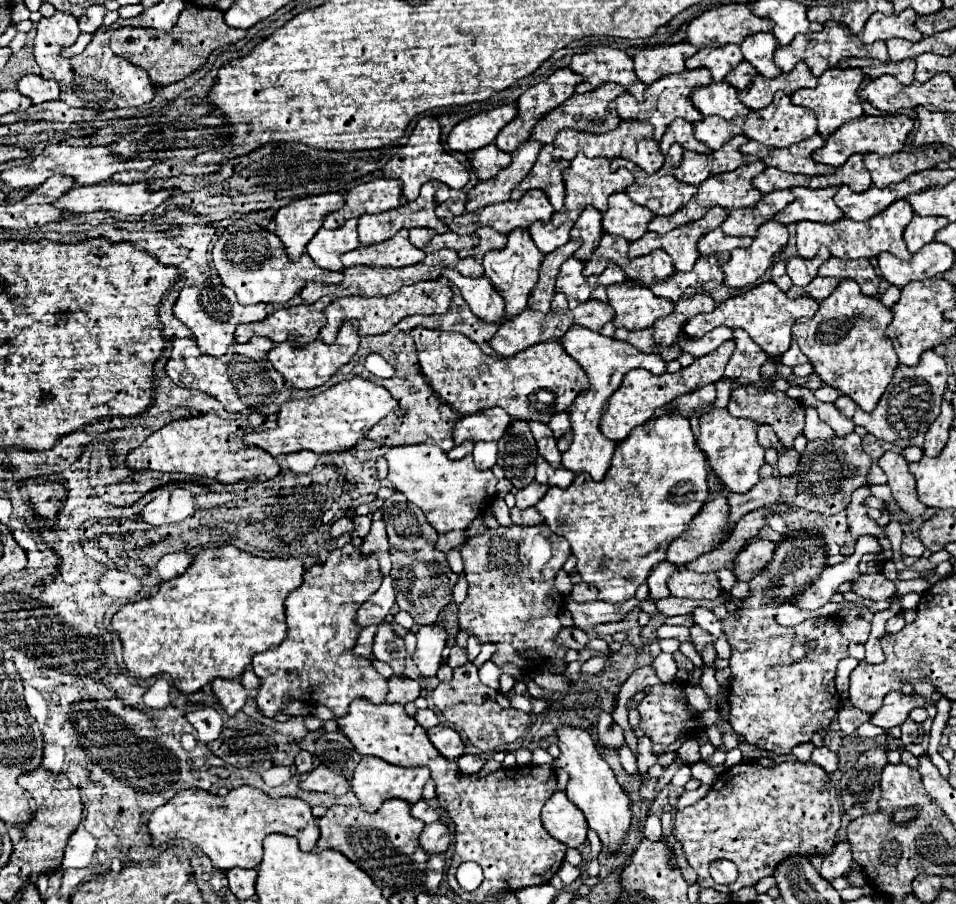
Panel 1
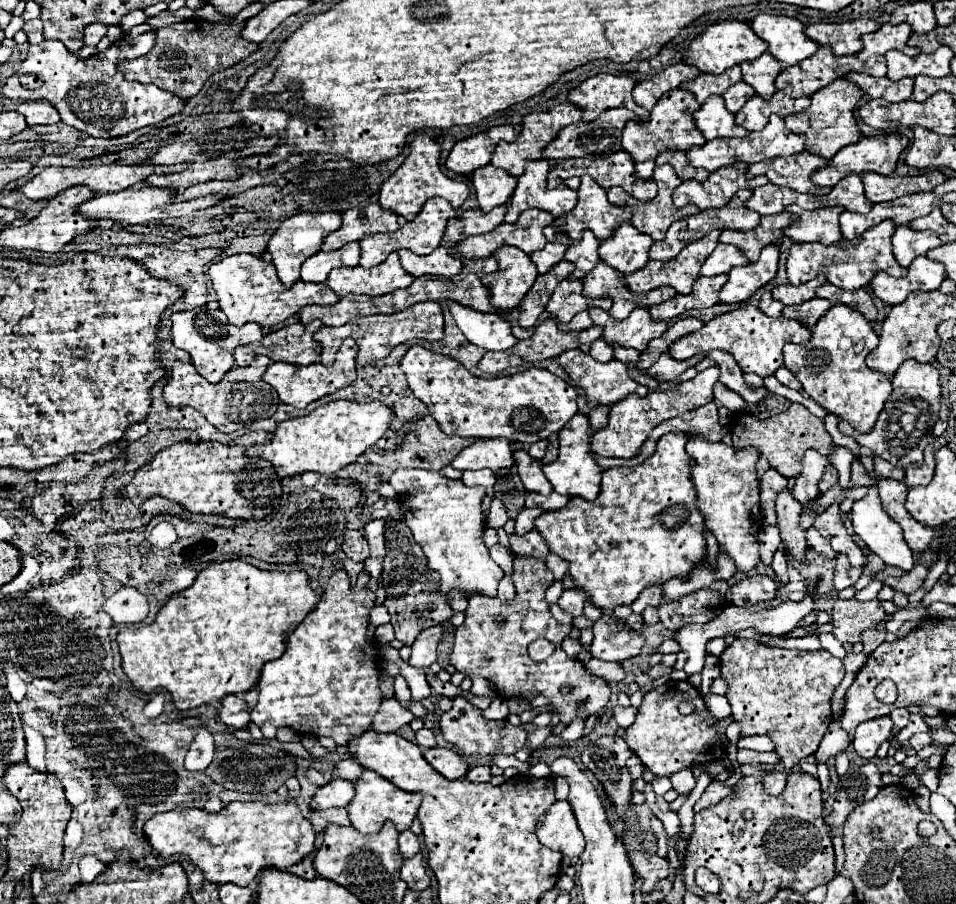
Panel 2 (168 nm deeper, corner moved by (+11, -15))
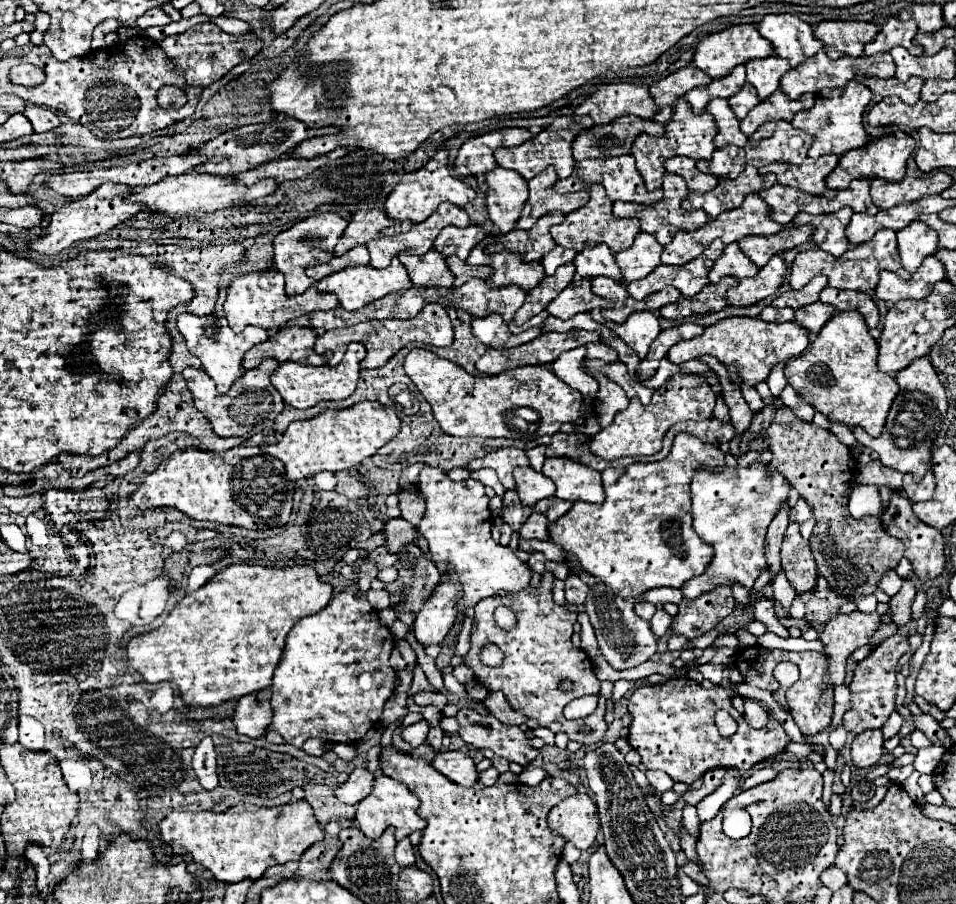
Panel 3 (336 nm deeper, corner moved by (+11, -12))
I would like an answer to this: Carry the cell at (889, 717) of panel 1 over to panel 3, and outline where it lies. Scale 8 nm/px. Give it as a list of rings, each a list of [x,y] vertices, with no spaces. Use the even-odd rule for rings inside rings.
[[[863,730],[855,736],[851,744],[853,764],[859,768],[867,768],[879,762],[883,754],[883,732],[881,730]]]

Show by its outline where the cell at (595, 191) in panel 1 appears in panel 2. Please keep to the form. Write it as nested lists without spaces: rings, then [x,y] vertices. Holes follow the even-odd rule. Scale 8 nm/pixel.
[[[583,175],[581,177],[581,187],[579,187],[577,193],[579,193],[579,203],[575,205],[575,209],[569,211],[567,215],[555,219],[555,225],[547,225],[543,229],[547,241],[551,241],[551,243],[563,243],[563,245],[573,245],[573,243],[577,243],[581,239],[583,231],[587,231],[587,229],[593,231],[597,239],[609,239],[609,237],[613,237],[613,231],[621,223],[627,223],[629,221],[629,215],[633,215],[629,207],[611,205],[607,201],[605,189],[601,189],[597,183],[593,183],[593,179],[589,179],[589,175]],[[561,219],[563,219],[563,225],[561,225]],[[557,221],[559,221],[559,225],[557,225]]]

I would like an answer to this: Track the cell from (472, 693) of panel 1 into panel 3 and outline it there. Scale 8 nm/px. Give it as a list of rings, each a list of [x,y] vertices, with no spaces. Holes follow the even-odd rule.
[[[461,708],[457,712],[457,722],[459,736],[465,742],[477,748],[491,748],[497,756],[509,762],[519,762],[521,766],[525,766],[539,754],[539,750],[535,750],[527,742],[529,738],[523,730],[519,730],[519,726],[507,726],[495,716],[485,718],[471,708]]]

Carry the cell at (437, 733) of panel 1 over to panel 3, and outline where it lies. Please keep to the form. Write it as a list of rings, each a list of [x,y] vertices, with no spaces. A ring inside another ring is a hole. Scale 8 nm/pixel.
[[[453,750],[437,752],[431,764],[435,770],[439,770],[451,782],[461,784],[461,786],[473,786],[479,776],[471,756],[467,756],[463,752],[453,752]]]

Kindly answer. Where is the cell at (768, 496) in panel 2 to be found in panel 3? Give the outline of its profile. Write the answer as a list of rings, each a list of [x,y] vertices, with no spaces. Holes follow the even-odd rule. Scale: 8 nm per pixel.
[[[781,504],[781,508],[777,510],[775,518],[769,524],[767,540],[765,540],[765,556],[767,556],[767,566],[771,570],[771,576],[775,576],[781,570],[779,548],[781,548],[781,542],[783,542],[783,534],[785,534],[787,524],[789,524],[789,506],[787,504]]]

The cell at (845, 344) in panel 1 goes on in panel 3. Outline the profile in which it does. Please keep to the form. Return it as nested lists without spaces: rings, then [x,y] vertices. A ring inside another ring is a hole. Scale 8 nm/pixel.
[[[837,312],[813,338],[809,350],[785,362],[787,382],[829,420],[849,428],[861,426],[869,436],[879,436],[899,386],[893,376],[877,370],[877,342],[857,312]]]

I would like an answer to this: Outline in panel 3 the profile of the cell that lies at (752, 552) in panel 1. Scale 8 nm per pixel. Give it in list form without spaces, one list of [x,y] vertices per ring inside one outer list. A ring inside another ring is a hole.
[[[759,596],[759,598],[755,598],[755,600],[751,602],[751,610],[753,610],[753,614],[755,614],[755,620],[763,622],[769,632],[773,632],[773,634],[777,634],[777,636],[781,636],[781,638],[787,638],[787,636],[789,636],[787,628],[777,620],[777,616],[775,616],[775,612],[773,612],[773,602],[771,602],[771,600]]]

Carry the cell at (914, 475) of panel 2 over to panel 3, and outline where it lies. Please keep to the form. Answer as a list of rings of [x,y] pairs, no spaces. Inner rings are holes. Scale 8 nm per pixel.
[[[927,470],[927,474],[923,476],[921,482],[915,482],[913,474],[905,476],[903,478],[903,492],[907,494],[907,498],[911,502],[921,502],[921,500],[929,500],[933,496],[933,490],[935,490],[935,478],[933,478],[933,472]]]

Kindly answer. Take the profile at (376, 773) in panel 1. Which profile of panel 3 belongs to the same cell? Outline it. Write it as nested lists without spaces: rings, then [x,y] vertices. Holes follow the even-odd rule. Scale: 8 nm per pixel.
[[[379,774],[379,776],[375,776],[375,780],[373,780],[373,792],[357,804],[355,826],[357,826],[367,838],[373,838],[373,840],[379,838],[387,826],[395,826],[395,838],[397,838],[397,840],[403,840],[403,838],[409,836],[411,832],[425,828],[425,820],[417,814],[417,808],[419,808],[419,798],[417,798],[415,794],[411,794],[411,792],[405,788],[405,784],[393,780],[393,778],[385,776],[385,774]]]

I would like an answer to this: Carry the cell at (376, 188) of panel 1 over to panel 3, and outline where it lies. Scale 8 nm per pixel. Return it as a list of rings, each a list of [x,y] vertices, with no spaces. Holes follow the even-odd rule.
[[[379,208],[359,210],[359,212],[355,212],[351,216],[345,232],[341,234],[341,238],[339,238],[337,246],[335,246],[333,256],[341,256],[343,252],[351,250],[353,246],[367,244],[373,238],[407,232],[407,230],[411,230],[411,226],[413,226],[413,222],[409,222],[409,220],[393,220]]]

